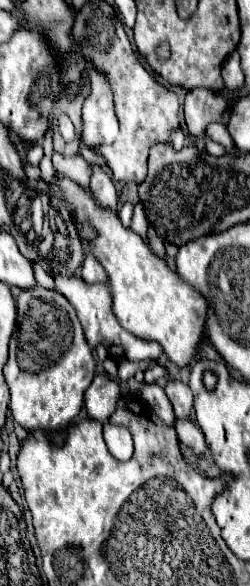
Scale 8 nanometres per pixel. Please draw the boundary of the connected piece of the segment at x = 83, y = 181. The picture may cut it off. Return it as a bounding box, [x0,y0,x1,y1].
[52,151,92,187]

